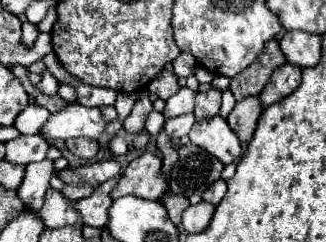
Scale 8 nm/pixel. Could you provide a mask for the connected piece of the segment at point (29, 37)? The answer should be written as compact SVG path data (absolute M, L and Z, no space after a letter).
M24 22L22 24L22 42L26 47L33 47L36 38L38 38L38 34L40 34L38 26L32 26L30 22Z

